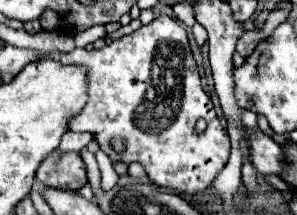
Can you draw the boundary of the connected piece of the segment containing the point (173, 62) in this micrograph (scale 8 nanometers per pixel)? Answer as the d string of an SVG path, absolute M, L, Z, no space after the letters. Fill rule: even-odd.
M159 16L151 24L141 26L131 36L123 36L111 44L107 44L101 50L87 52L85 48L75 48L69 54L41 54L41 60L57 60L63 64L79 64L87 66L87 80L89 80L89 102L85 104L83 112L69 120L69 128L73 132L89 132L97 136L99 148L113 160L113 162L139 162L145 166L147 176L151 182L163 188L175 188L185 194L197 194L203 192L207 186L211 186L213 178L225 168L231 152L229 136L223 130L213 102L207 96L207 92L201 86L201 78L197 72L197 64L191 56L189 40L185 28L169 18ZM197 120L207 120L205 132L197 132L195 124ZM121 136L125 140L125 152L115 154L111 150L111 138Z

